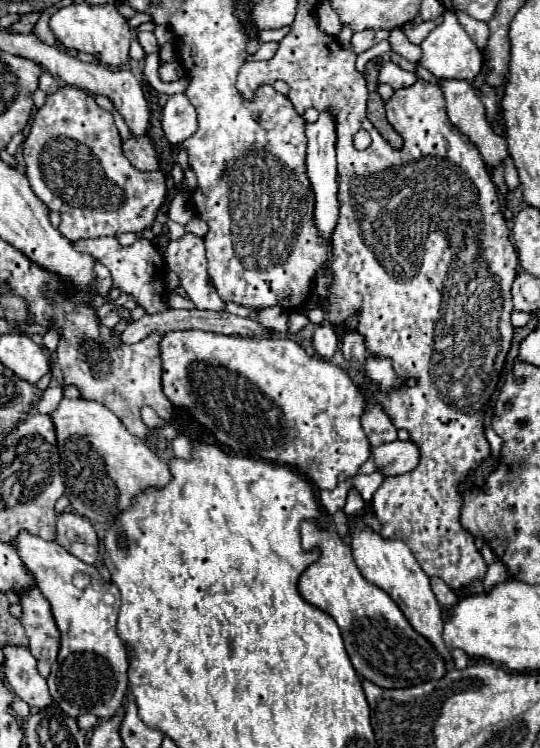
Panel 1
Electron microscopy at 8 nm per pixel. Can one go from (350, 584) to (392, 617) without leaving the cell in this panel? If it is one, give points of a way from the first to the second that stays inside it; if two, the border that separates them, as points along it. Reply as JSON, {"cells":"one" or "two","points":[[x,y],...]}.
{"cells":"one","points":[[373,597]]}

